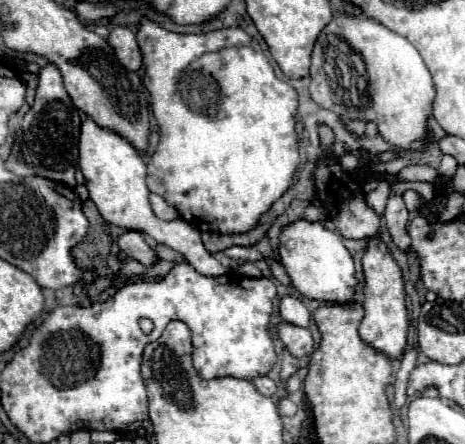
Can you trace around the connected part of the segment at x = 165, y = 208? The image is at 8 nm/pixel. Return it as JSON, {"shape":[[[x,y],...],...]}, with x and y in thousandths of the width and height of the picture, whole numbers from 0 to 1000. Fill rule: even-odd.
{"shape":[[[325,435],[320,439],[320,453],[325,453],[325,466],[329,466],[329,480],[342,489],[342,493],[381,493],[385,480],[376,466],[368,466],[363,457],[355,457],[355,448],[346,448],[342,439]]]}

